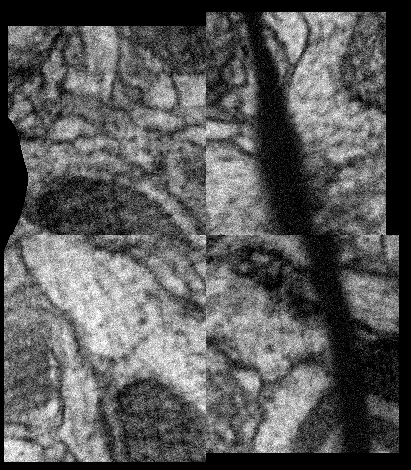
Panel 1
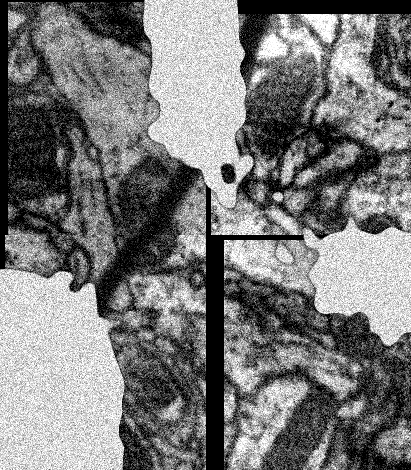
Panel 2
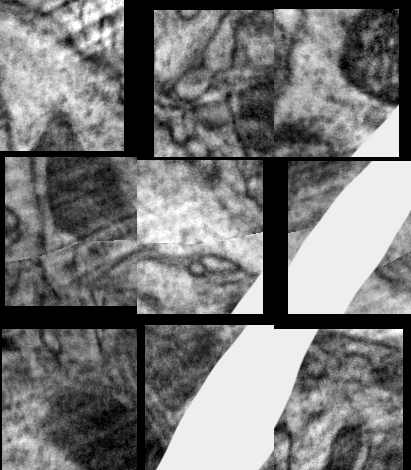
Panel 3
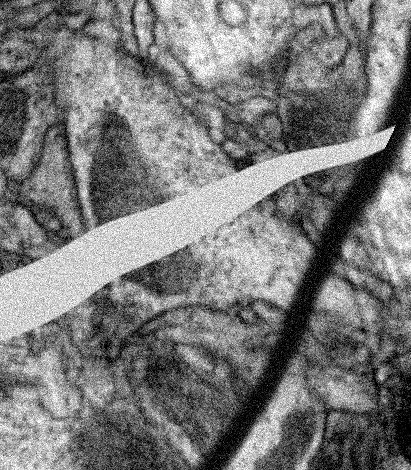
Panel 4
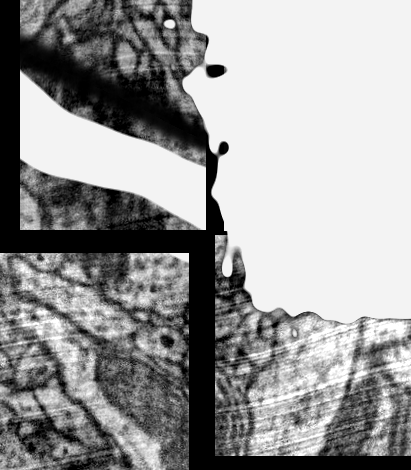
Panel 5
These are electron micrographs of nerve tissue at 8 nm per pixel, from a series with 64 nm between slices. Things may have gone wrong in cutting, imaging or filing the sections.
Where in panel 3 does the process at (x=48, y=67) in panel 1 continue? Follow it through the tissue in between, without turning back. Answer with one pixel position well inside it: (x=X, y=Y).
(x=25, y=333)

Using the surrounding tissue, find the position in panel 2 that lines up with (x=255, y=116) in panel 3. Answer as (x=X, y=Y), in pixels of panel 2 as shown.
(x=262, y=122)

